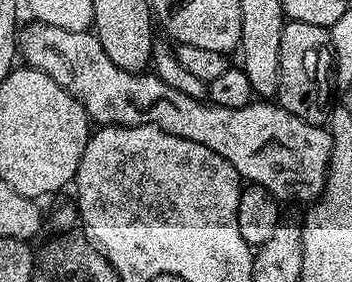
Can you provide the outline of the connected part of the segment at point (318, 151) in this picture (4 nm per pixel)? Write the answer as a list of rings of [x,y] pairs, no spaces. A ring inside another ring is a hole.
[[[37,21],[31,22],[31,27],[23,26],[20,31],[20,55],[24,60],[25,66],[34,67],[37,71],[48,73],[48,77],[52,77],[52,81],[56,81],[56,85],[60,85],[68,93],[72,93],[72,97],[76,97],[76,101],[80,101],[80,105],[84,105],[84,109],[88,112],[91,120],[98,125],[113,125],[115,127],[135,127],[136,125],[152,125],[158,127],[165,135],[175,135],[176,137],[184,137],[188,141],[196,141],[196,145],[204,145],[208,149],[212,149],[212,153],[220,153],[220,157],[224,157],[224,161],[228,161],[228,165],[232,165],[232,169],[236,169],[236,173],[247,184],[255,183],[264,189],[268,189],[268,193],[272,193],[275,199],[285,201],[285,199],[295,199],[298,203],[313,204],[322,198],[322,191],[326,188],[326,174],[330,171],[330,158],[332,157],[332,149],[334,148],[334,138],[331,137],[329,130],[325,126],[317,127],[308,121],[300,121],[300,117],[296,117],[292,113],[288,113],[284,108],[279,107],[274,101],[254,101],[249,107],[241,107],[240,109],[224,109],[216,107],[213,103],[206,99],[197,99],[196,97],[188,97],[188,93],[179,93],[178,90],[172,89],[172,85],[164,85],[164,81],[160,81],[160,77],[153,73],[139,73],[137,71],[125,71],[120,69],[108,57],[108,53],[104,53],[104,45],[100,45],[97,35],[90,31],[69,31],[68,29],[60,29],[53,27],[47,23]]]

